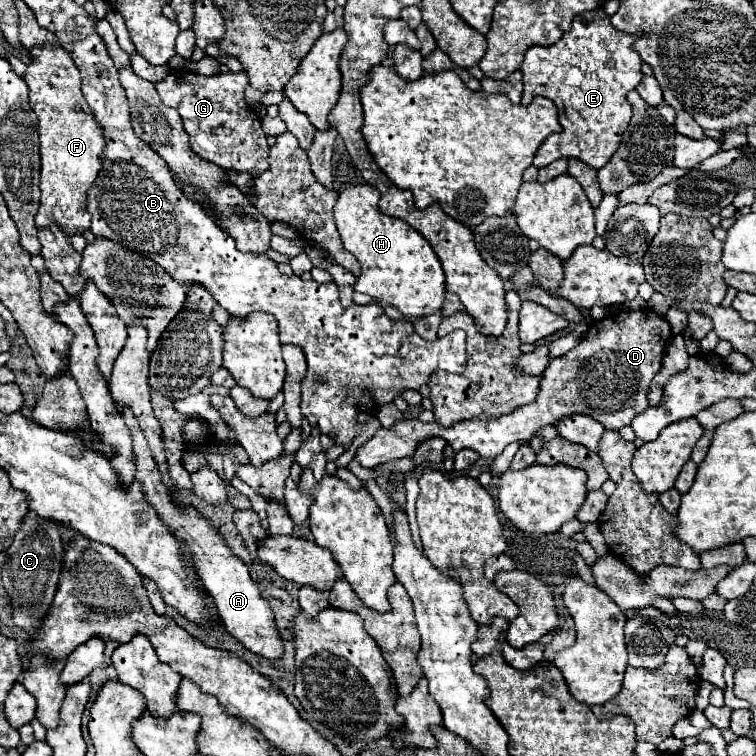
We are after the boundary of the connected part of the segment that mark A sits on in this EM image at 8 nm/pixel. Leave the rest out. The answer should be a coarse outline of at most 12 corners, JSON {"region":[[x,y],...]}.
{"region":[[143,432],[135,478],[163,526],[191,552],[227,632],[283,658],[269,604],[247,564],[201,512],[175,502]]}

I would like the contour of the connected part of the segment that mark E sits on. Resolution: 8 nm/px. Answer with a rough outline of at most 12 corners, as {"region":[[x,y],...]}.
{"region":[[605,10],[525,52],[521,104],[553,100],[563,126],[533,166],[599,170],[643,78],[635,36]]}

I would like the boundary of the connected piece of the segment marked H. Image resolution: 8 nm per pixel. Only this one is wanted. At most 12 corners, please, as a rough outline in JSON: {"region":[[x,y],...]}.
{"region":[[345,188],[343,246],[361,264],[355,290],[407,318],[441,310],[433,248],[381,214],[379,190]]}

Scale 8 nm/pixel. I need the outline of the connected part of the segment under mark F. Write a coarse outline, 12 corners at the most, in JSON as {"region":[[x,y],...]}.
{"region":[[59,44],[23,74],[39,118],[35,226],[89,230],[105,140]]}

